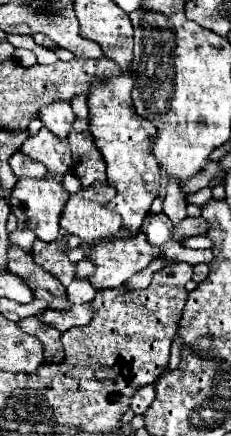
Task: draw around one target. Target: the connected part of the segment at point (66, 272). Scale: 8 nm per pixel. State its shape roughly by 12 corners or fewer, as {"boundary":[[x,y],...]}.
{"boundary":[[68,230],[54,242],[34,240],[32,258],[66,288],[74,264],[66,256]]}

